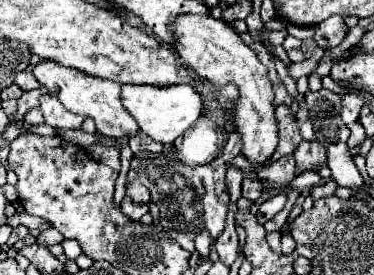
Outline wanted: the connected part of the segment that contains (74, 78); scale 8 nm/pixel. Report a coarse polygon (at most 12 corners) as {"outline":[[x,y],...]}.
{"outline":[[55,60],[33,76],[69,112],[113,138],[139,132],[121,86]]}

